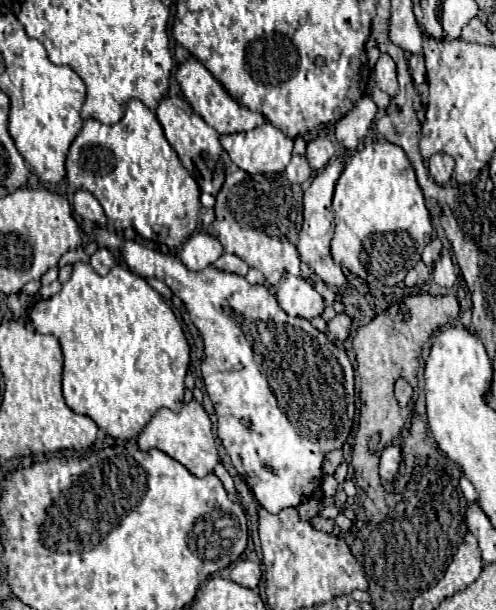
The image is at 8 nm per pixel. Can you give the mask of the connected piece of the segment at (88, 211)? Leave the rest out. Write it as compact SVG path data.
M78 191L74 195L74 201L72 201L72 207L74 211L86 219L86 221L92 221L96 223L98 227L104 227L106 225L106 215L104 215L104 209L102 205L96 201L96 197L88 191Z

